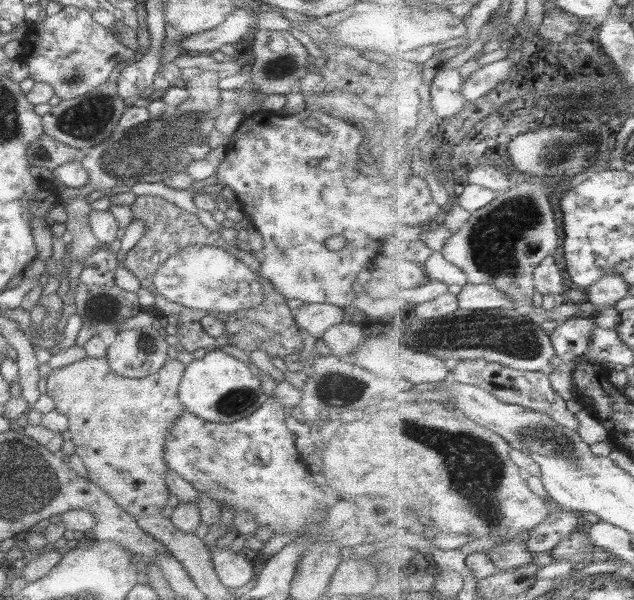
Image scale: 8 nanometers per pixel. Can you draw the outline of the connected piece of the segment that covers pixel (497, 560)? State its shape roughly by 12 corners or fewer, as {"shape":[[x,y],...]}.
{"shape":[[527,538],[512,539],[487,551],[496,571],[534,559]]}

